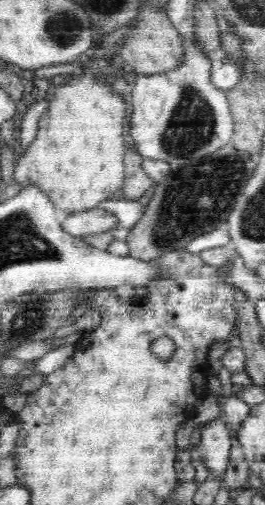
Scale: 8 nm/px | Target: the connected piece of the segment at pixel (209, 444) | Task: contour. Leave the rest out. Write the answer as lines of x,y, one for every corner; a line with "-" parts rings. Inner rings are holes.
223,418
213,419
201,428
198,452
205,467
210,471
209,476
218,480
224,476
229,465
232,435
233,431

